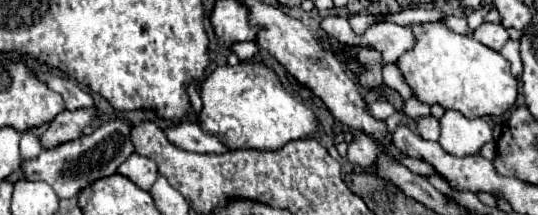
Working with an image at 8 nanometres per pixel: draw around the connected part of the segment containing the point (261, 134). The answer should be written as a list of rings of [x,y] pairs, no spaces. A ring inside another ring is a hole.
[[[241,62],[237,66],[215,68],[201,82],[203,108],[197,124],[203,132],[217,136],[229,150],[277,150],[289,140],[305,138],[317,130],[315,114],[291,96],[277,76],[263,64]]]

